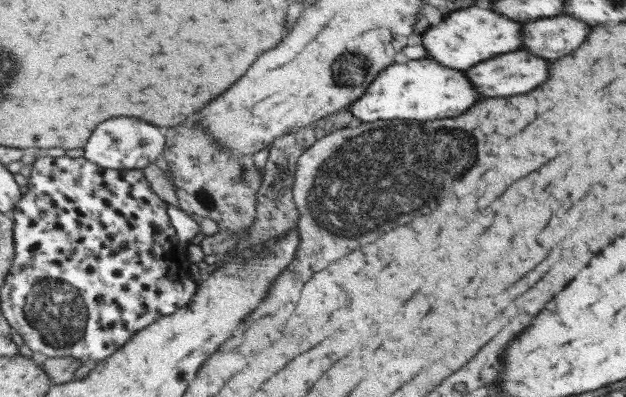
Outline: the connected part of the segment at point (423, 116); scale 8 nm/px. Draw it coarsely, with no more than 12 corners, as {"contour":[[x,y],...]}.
{"contour":[[393,63],[350,105],[364,123],[453,118],[481,100],[466,70]]}

